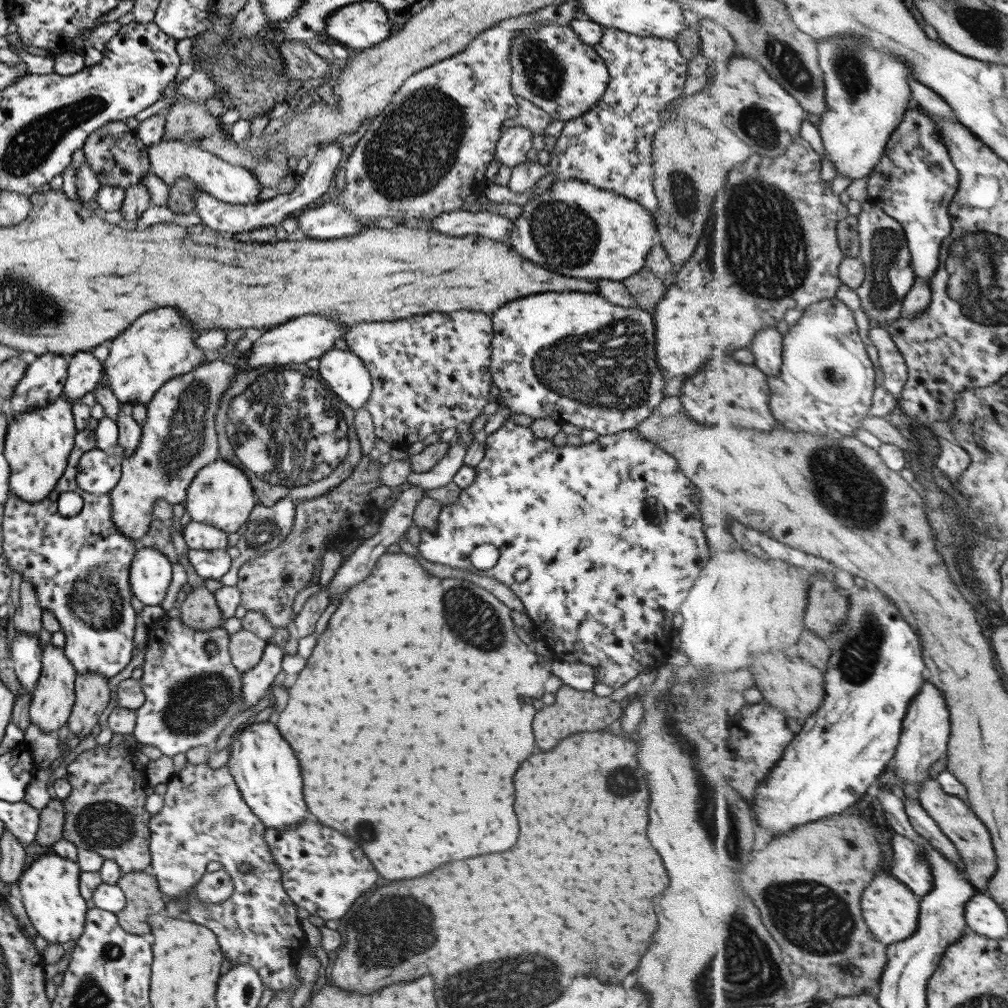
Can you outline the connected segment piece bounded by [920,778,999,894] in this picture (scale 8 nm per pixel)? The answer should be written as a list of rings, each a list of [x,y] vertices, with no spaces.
[[[932,778],[925,784],[920,801],[932,816],[932,819],[938,822],[942,831],[958,845],[967,864],[968,878],[977,886],[980,892],[988,894],[992,880],[999,871],[999,854],[997,853],[991,830],[980,819],[979,814],[969,801],[946,792],[943,784],[936,778]]]

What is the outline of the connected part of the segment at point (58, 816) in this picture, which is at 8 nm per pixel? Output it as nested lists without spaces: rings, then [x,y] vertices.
[[[61,799],[51,801],[39,811],[39,830],[36,842],[41,846],[52,846],[57,840],[62,839],[64,831],[64,818],[66,811]]]

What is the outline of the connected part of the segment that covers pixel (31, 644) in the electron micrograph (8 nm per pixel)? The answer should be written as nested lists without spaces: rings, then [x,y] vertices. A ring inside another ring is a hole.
[[[16,633],[11,644],[11,661],[18,682],[30,696],[34,696],[36,684],[40,680],[42,653],[38,635]]]

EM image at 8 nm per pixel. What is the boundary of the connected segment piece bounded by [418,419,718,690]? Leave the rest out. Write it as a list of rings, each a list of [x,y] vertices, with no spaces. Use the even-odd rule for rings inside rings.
[[[507,419],[498,430],[488,435],[484,458],[473,469],[476,480],[472,485],[462,489],[455,503],[443,505],[434,526],[421,529],[421,543],[418,546],[420,554],[430,562],[468,570],[479,576],[489,576],[508,586],[524,605],[524,613],[531,620],[535,632],[540,634],[548,646],[553,661],[593,666],[598,683],[616,690],[642,670],[650,668],[657,671],[664,665],[673,649],[672,635],[676,629],[672,624],[672,618],[679,612],[679,606],[688,596],[690,587],[712,555],[713,543],[718,536],[718,521],[702,501],[698,488],[679,469],[676,459],[657,444],[640,436],[636,429],[600,435],[593,442],[582,443],[579,446],[557,446],[550,438],[534,436],[530,427],[514,424]],[[484,543],[499,548],[499,559],[492,568],[481,572],[470,564],[470,555],[477,546]],[[518,568],[528,568],[530,572],[522,583],[514,579]]]

